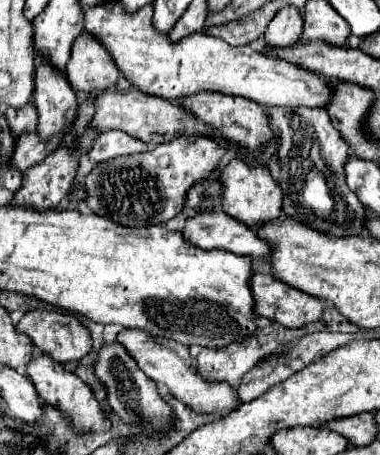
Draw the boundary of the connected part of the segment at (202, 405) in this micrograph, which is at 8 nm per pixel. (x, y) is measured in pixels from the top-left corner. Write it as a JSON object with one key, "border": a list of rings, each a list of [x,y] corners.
{"border":[[[124,329],[118,333],[118,343],[122,343],[128,353],[132,355],[132,359],[138,363],[138,367],[156,383],[162,383],[168,387],[168,391],[182,401],[184,405],[188,405],[194,413],[230,413],[236,407],[240,407],[240,399],[238,393],[232,385],[228,385],[226,381],[206,381],[200,371],[198,371],[198,361],[194,357],[190,357],[188,347],[176,343],[176,341],[168,341],[166,337],[156,337],[138,329]]]}

